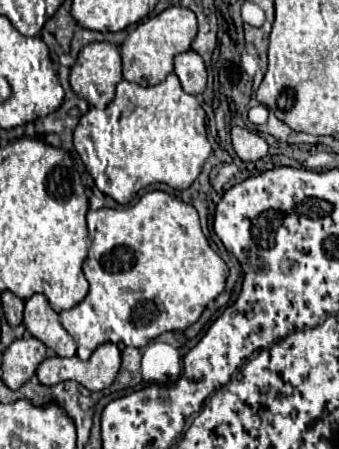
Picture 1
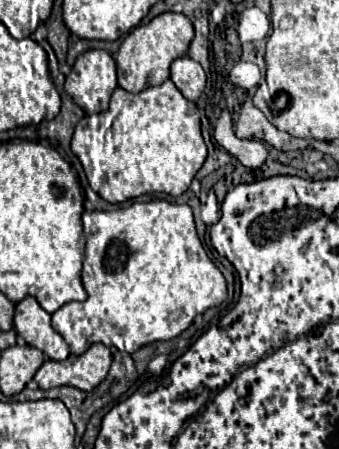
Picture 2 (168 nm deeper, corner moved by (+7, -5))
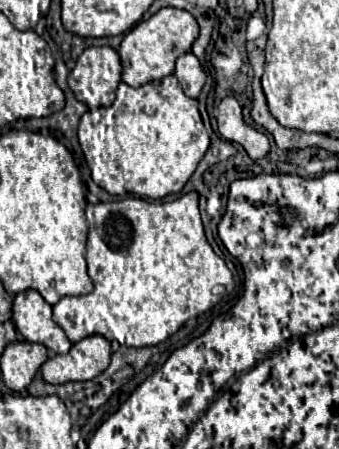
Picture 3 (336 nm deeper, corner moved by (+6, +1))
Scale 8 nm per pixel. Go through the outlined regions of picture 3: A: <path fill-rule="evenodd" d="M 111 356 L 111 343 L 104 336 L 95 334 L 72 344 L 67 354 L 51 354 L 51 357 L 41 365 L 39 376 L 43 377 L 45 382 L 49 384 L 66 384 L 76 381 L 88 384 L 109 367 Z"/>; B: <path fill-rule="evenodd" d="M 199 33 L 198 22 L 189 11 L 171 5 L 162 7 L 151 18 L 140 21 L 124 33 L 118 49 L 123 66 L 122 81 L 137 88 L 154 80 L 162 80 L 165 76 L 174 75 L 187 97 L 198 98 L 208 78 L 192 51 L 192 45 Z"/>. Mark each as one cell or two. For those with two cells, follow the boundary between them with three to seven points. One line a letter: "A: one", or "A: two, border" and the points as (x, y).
A: one
B: two, border (191, 51), (186, 51), (175, 61), (172, 74)

